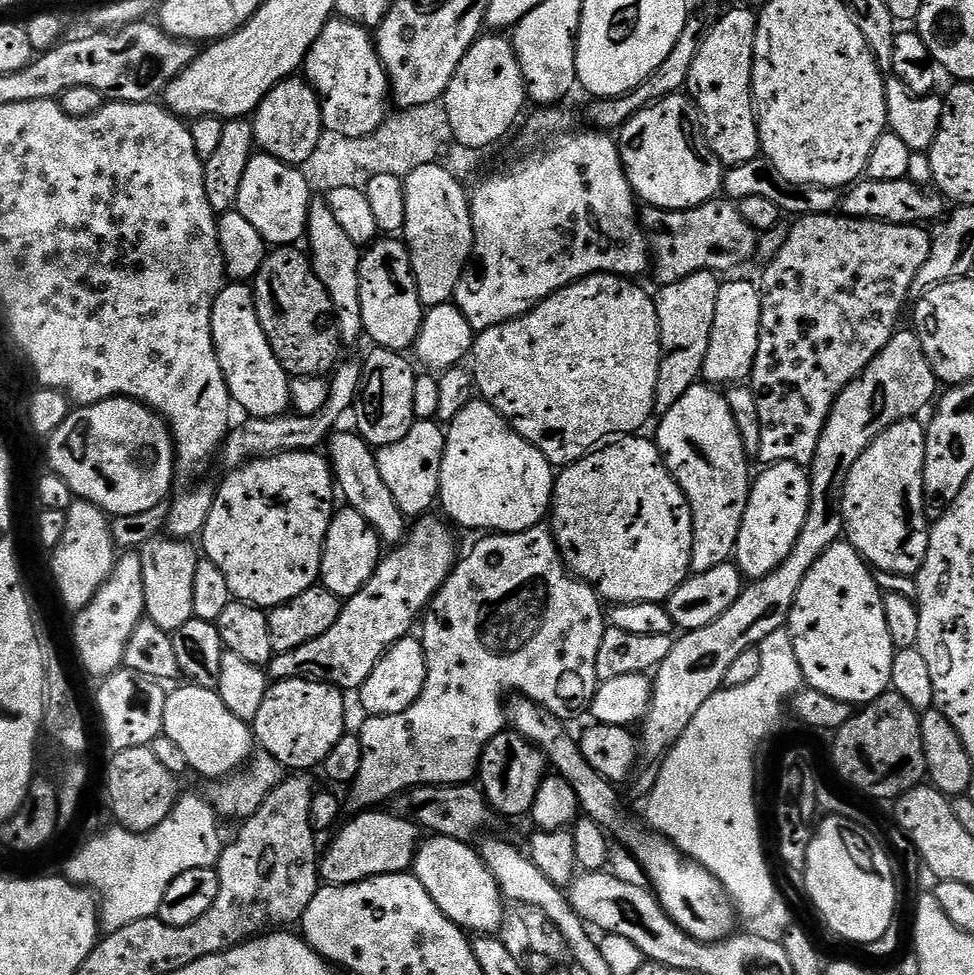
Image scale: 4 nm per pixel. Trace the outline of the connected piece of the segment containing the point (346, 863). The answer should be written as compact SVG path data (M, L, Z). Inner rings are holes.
M364 810L359 814L361 816L354 817L335 833L337 836L325 852L323 849L318 871L324 884L353 884L371 876L407 872L413 867L416 849L422 843L421 829L411 820L398 818L388 810Z

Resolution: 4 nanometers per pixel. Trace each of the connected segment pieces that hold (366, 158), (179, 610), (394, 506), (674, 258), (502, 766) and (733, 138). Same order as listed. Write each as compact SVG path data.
M443 103L405 108L389 115L377 132L360 138L346 138L342 134L321 132L314 154L306 158L302 171L309 188L316 194L327 194L338 186L364 188L378 174L406 177L418 166L435 164L454 149L450 118Z
M157 538L146 542L139 549L142 562L142 582L144 583L144 611L147 619L154 622L166 633L173 633L194 617L194 570L198 563L198 552L186 540Z
M337 431L326 444L326 456L338 485L339 495L341 492L348 499L345 500L347 507L353 508L358 514L362 514L362 518L366 518L366 522L370 522L370 526L380 535L385 545L399 544L406 535L406 517L398 502L394 502L394 494L390 494L386 482L382 482L382 474L378 474L376 452L372 445L367 444L355 431L339 432Z
M717 198L685 212L664 212L645 207L638 216L643 231L650 234L654 272L661 285L673 284L695 272L723 274L755 257L758 233L742 218L731 199Z
M515 730L500 732L487 744L480 755L478 784L482 789L488 807L493 813L504 816L527 817L534 806L534 798L538 794L540 784L546 775L546 757L538 748L533 748L529 740L525 740Z
M732 8L725 16L721 15L701 42L688 75L687 95L700 109L708 145L725 166L745 164L761 155L760 125L756 123L756 105L752 102L752 59L757 19L757 13L748 8Z

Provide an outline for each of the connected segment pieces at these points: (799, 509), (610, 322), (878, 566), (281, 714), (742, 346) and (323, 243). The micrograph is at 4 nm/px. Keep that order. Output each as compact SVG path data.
M790 462L769 464L763 471L764 473L757 480L755 477L751 481L746 514L742 518L742 526L738 530L738 542L734 553L736 567L752 582L761 580L763 576L769 576L794 550L802 526L808 517L808 507L812 501L810 476L801 465L791 464Z
M607 274L588 276L585 278L585 280L577 280L576 283L569 284L567 288L558 290L550 298L541 300L540 303L537 304L536 307L531 308L531 310L525 314L525 316L520 316L517 320L511 320L505 324L494 326L493 328L488 328L484 332L479 333L479 335L477 335L472 341L472 350L470 353L470 371L474 377L475 391L479 393L483 399L487 400L488 403L492 404L494 406L494 410L498 410L501 416L503 416L504 419L512 425L512 429L514 429L518 435L523 438L523 440L528 440L531 442L532 445L534 445L534 447L538 449L538 451L542 453L542 455L546 457L551 464L553 464L553 466L567 466L569 464L573 464L574 462L578 462L581 460L581 458L583 458L583 456L588 455L590 450L595 449L597 446L603 445L609 438L620 438L625 434L639 433L641 431L640 427L642 427L643 424L651 418L651 416L654 416L654 413L656 412L656 387L658 386L658 370L660 369L660 323L658 322L658 314L656 313L655 299L653 299L651 295L648 297L647 294L644 293L643 290L640 289L636 284L639 283L633 282L631 279L623 276L610 276Z
M913 418L887 428L854 462L842 498L847 543L853 544L873 569L909 578L924 564L930 531L924 498L926 428L920 422Z
M277 680L271 685L262 698L262 707L254 721L254 740L263 751L274 757L284 770L312 770L323 765L326 754L338 746L338 742L346 735L344 728L344 696L341 689L332 684L310 682L309 680Z
M725 279L718 290L718 306L714 306L714 326L710 330L710 346L706 350L703 379L712 386L736 386L752 375L760 337L760 290L748 280Z
M313 199L312 206L308 209L307 244L312 268L332 299L332 305L336 311L336 321L340 324L340 339L345 345L352 344L364 332L362 302L360 301L362 252L357 244L350 242L350 238L346 238L346 234L342 234L342 226L338 226L338 218L334 218L327 199Z

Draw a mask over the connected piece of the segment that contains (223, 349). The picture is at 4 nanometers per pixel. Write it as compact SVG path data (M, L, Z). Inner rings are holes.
M228 282L220 289L212 311L212 341L216 347L216 357L222 366L226 386L233 401L248 411L249 417L257 420L273 420L275 416L285 415L289 411L292 395L290 394L290 376L285 372L278 358L273 354L266 330L262 330L256 313L256 294L247 283Z

